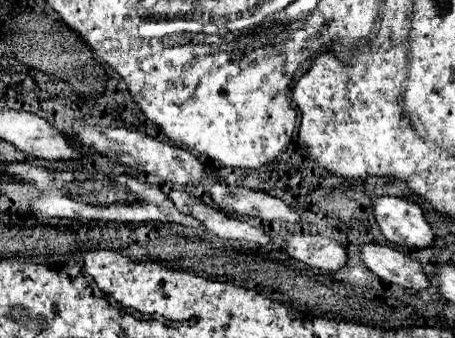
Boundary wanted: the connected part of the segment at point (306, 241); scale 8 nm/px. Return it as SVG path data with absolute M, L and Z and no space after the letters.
M293 233L283 241L283 249L289 257L327 271L337 271L347 261L345 249L321 233Z

